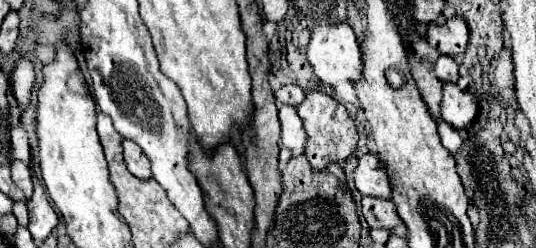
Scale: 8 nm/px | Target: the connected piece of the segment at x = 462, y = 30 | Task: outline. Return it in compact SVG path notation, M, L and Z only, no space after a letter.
M452 17L444 25L432 23L428 27L428 43L436 47L440 53L456 57L466 51L468 43L468 27L462 17Z

